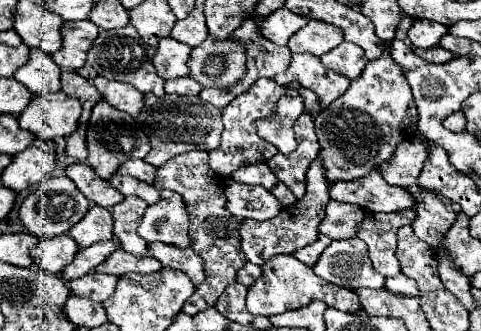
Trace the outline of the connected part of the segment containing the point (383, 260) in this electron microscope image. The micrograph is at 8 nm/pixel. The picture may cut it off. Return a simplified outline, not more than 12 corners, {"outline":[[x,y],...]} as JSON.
{"outline":[[413,209],[365,213],[357,237],[385,277],[401,273],[395,233]]}

